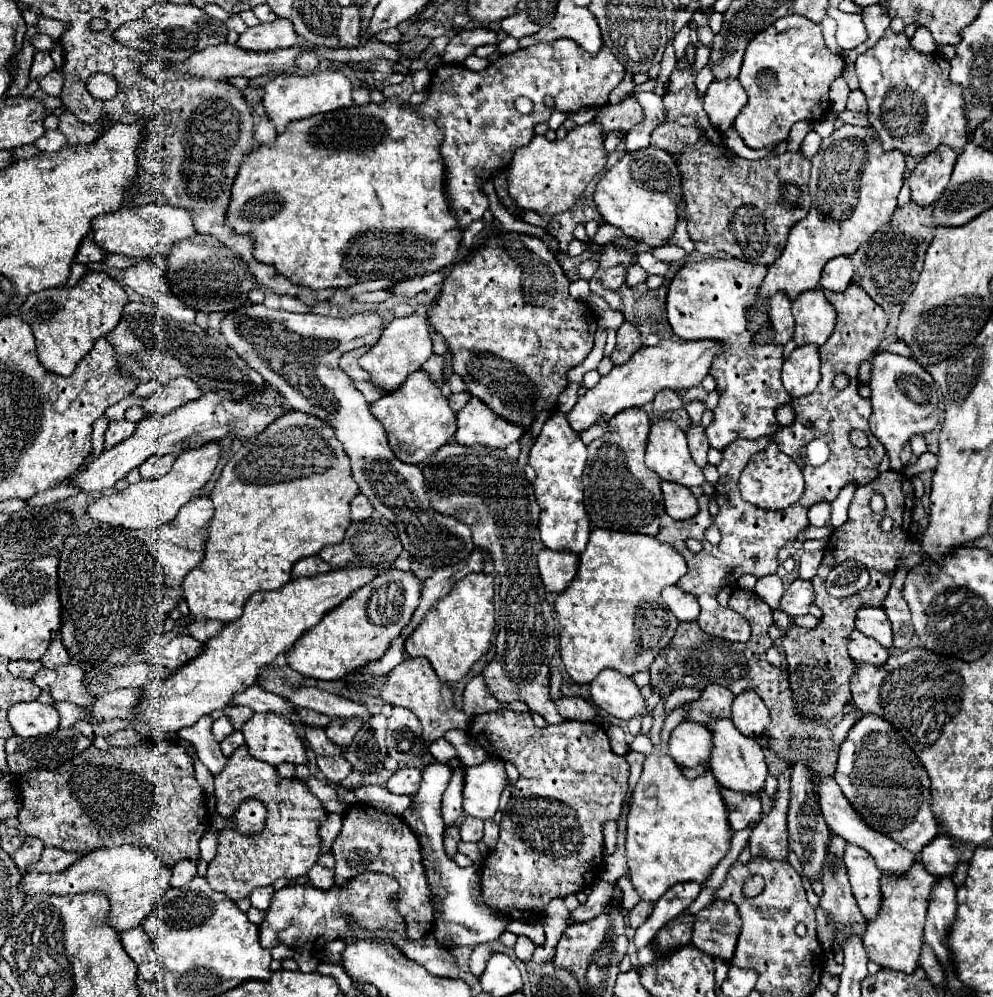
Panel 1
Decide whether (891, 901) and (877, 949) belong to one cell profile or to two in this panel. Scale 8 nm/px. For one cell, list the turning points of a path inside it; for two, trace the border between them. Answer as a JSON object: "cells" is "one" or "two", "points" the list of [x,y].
{"cells":"one","points":[[879,946]]}

